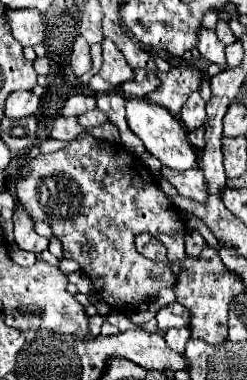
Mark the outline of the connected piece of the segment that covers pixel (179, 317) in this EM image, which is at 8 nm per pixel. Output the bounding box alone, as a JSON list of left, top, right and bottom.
[155,303,187,333]

